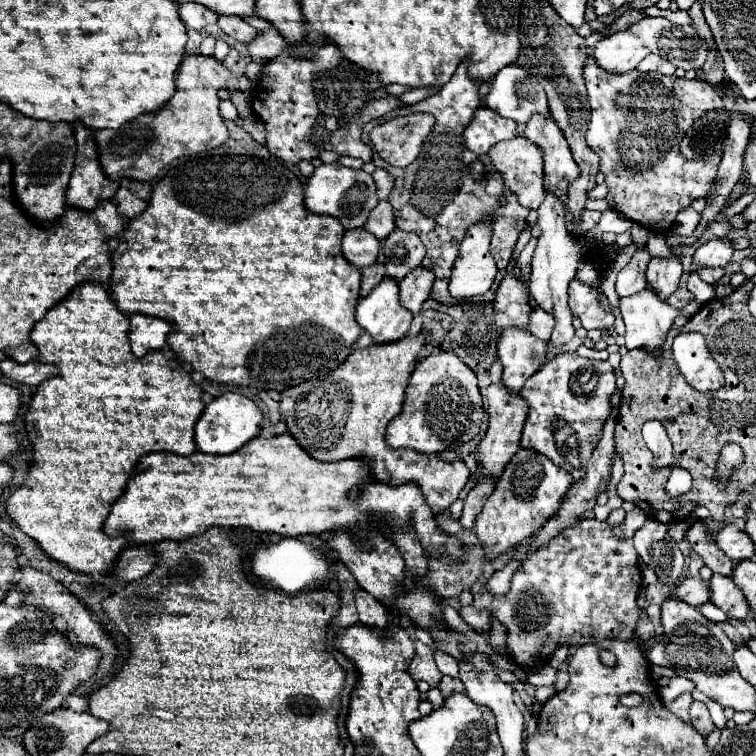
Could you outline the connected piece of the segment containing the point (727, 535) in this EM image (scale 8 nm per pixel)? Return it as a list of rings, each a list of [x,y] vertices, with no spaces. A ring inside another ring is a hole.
[[[733,524],[721,528],[717,532],[715,542],[735,562],[745,560],[745,558],[753,558],[753,540]]]

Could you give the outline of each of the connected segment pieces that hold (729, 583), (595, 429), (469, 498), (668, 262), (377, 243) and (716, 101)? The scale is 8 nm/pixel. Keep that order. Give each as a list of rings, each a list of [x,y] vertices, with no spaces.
[[[713,574],[713,578],[709,580],[709,588],[711,588],[711,600],[725,610],[727,618],[739,618],[739,620],[747,618],[749,612],[747,598],[731,576]]]
[[[575,352],[557,354],[537,370],[521,390],[521,396],[529,404],[521,446],[545,454],[555,466],[567,468],[573,478],[583,476],[583,472],[575,470],[585,468],[585,460],[591,458],[599,442],[599,432],[607,418],[607,400],[617,388],[615,380],[613,368],[607,362],[581,358]]]
[[[483,476],[483,478],[469,490],[469,494],[465,496],[463,514],[461,514],[461,518],[459,518],[459,522],[461,522],[465,528],[473,528],[475,516],[481,512],[487,496],[493,492],[495,482],[497,482],[497,480],[491,480],[491,476]]]
[[[677,254],[669,256],[669,258],[659,258],[653,256],[647,268],[647,282],[649,286],[659,292],[659,296],[667,298],[669,294],[673,294],[679,286],[679,278],[681,278],[683,266]]]
[[[365,228],[347,230],[343,236],[343,256],[357,268],[375,264],[379,250],[381,250],[381,240],[375,238]]]
[[[593,56],[587,58],[583,76],[585,76],[587,94],[589,94],[589,98],[591,98],[591,100],[589,100],[589,104],[591,104],[591,122],[589,122],[589,128],[587,128],[587,144],[589,144],[589,146],[599,154],[599,158],[601,158],[601,166],[599,166],[599,168],[601,168],[601,172],[605,174],[605,184],[607,184],[607,188],[609,188],[607,198],[605,198],[607,204],[609,204],[613,210],[621,212],[625,218],[629,218],[629,220],[633,220],[633,222],[637,222],[637,224],[641,224],[641,226],[647,226],[647,228],[651,228],[651,230],[669,230],[669,228],[673,226],[675,216],[677,216],[677,212],[679,212],[681,208],[689,206],[691,200],[695,200],[695,198],[707,198],[707,196],[711,194],[711,184],[713,184],[713,180],[715,180],[715,172],[717,172],[717,164],[719,164],[719,160],[721,160],[722,157],[722,149],[715,150],[707,160],[685,160],[685,158],[681,156],[681,152],[679,152],[679,142],[683,140],[685,132],[691,128],[691,124],[695,122],[695,118],[703,116],[707,110],[721,110],[721,108],[723,108],[721,96],[719,96],[707,82],[703,82],[703,80],[699,80],[699,78],[687,80],[687,78],[677,78],[677,76],[663,76],[663,74],[659,74],[659,72],[639,72],[637,68],[631,70],[631,72],[625,72],[625,74],[609,74],[607,70],[603,70],[603,68],[597,66],[597,62],[595,62]]]

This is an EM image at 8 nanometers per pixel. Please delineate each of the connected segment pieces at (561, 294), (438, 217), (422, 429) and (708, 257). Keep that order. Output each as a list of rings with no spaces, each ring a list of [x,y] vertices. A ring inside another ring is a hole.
[[[545,190],[545,200],[539,206],[539,218],[537,218],[537,226],[541,228],[541,236],[539,236],[539,244],[533,252],[533,260],[531,260],[531,282],[529,282],[529,292],[531,296],[537,300],[537,304],[551,312],[557,318],[557,326],[553,330],[551,342],[553,344],[567,344],[573,334],[575,328],[571,326],[571,310],[567,308],[567,286],[569,282],[575,278],[575,270],[579,266],[579,260],[583,258],[583,248],[581,242],[571,240],[565,228],[565,206],[563,202]]]
[[[463,60],[455,70],[453,78],[437,94],[395,112],[395,114],[405,114],[405,110],[413,108],[411,112],[431,112],[437,118],[433,132],[425,140],[421,156],[413,164],[405,168],[395,168],[389,166],[389,162],[385,162],[381,156],[377,154],[373,156],[373,162],[381,162],[375,164],[377,168],[387,168],[395,176],[395,188],[389,196],[395,208],[395,224],[401,230],[415,232],[425,244],[427,254],[423,266],[431,268],[437,276],[431,290],[431,298],[445,304],[459,304],[459,300],[449,294],[447,284],[449,284],[453,264],[457,260],[459,244],[463,240],[463,230],[467,230],[473,224],[481,224],[485,220],[485,214],[491,214],[493,220],[491,256],[495,258],[495,264],[499,268],[499,280],[501,280],[507,274],[507,264],[511,260],[513,246],[519,234],[523,232],[523,228],[527,226],[527,214],[529,214],[529,208],[523,208],[517,196],[505,187],[502,175],[494,169],[488,155],[475,156],[463,144],[463,130],[469,126],[475,110],[481,106],[479,88],[477,88],[479,84],[473,78],[469,78],[467,68],[469,62]],[[477,158],[485,164],[486,169],[490,169],[489,176],[481,182],[475,182],[469,174],[469,164]],[[501,196],[506,197],[507,200],[507,206],[503,208],[497,206],[497,198]]]
[[[437,352],[419,360],[405,390],[399,416],[387,426],[385,440],[391,448],[413,448],[421,454],[441,454],[443,450],[473,440],[483,422],[483,400],[475,372],[451,352]]]
[[[729,238],[707,240],[693,254],[691,270],[695,272],[699,266],[725,266],[731,260],[733,252],[735,252],[735,248],[733,248],[733,242]]]

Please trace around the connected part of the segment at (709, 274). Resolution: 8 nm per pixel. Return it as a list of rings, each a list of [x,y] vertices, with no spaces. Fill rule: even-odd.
[[[699,268],[697,274],[699,274],[699,278],[705,280],[707,284],[717,284],[719,278],[723,276],[723,268]]]

